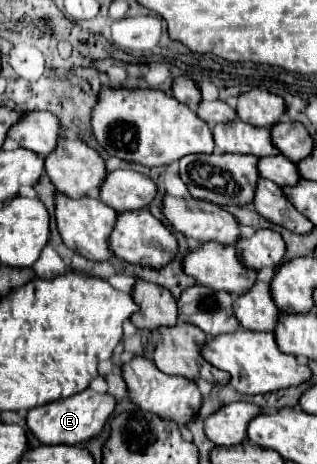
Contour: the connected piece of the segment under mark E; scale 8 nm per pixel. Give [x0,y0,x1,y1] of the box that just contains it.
[26,389,116,445]

